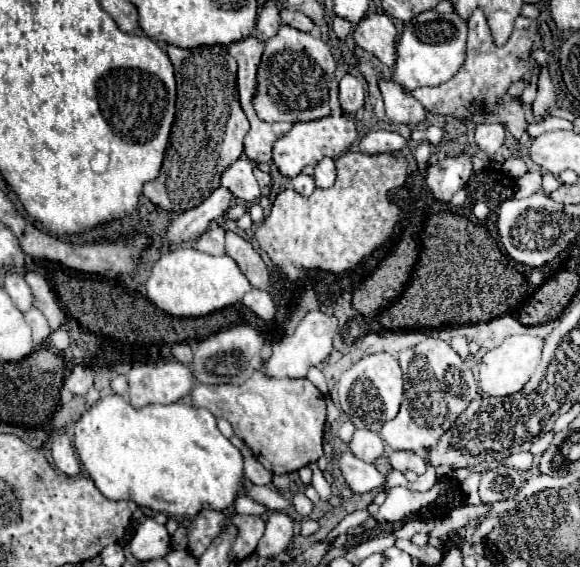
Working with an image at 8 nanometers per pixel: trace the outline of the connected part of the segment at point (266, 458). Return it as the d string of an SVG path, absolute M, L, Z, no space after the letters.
M255 371L243 385L203 385L191 391L193 407L205 407L215 417L231 421L235 435L241 437L271 473L289 473L317 461L323 455L325 401L319 389L307 379L275 379Z

